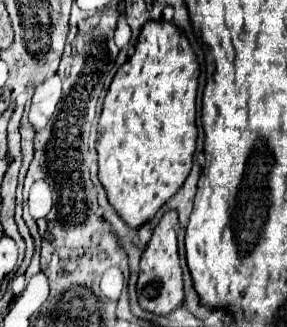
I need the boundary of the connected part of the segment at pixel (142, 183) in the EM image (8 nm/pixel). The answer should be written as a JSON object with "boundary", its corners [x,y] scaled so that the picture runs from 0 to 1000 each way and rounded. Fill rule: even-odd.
{"boundary":[[[599,61],[502,73],[474,153],[404,220],[341,373],[341,538],[439,685],[488,697],[620,587],[683,459],[683,294],[697,190]]]}

